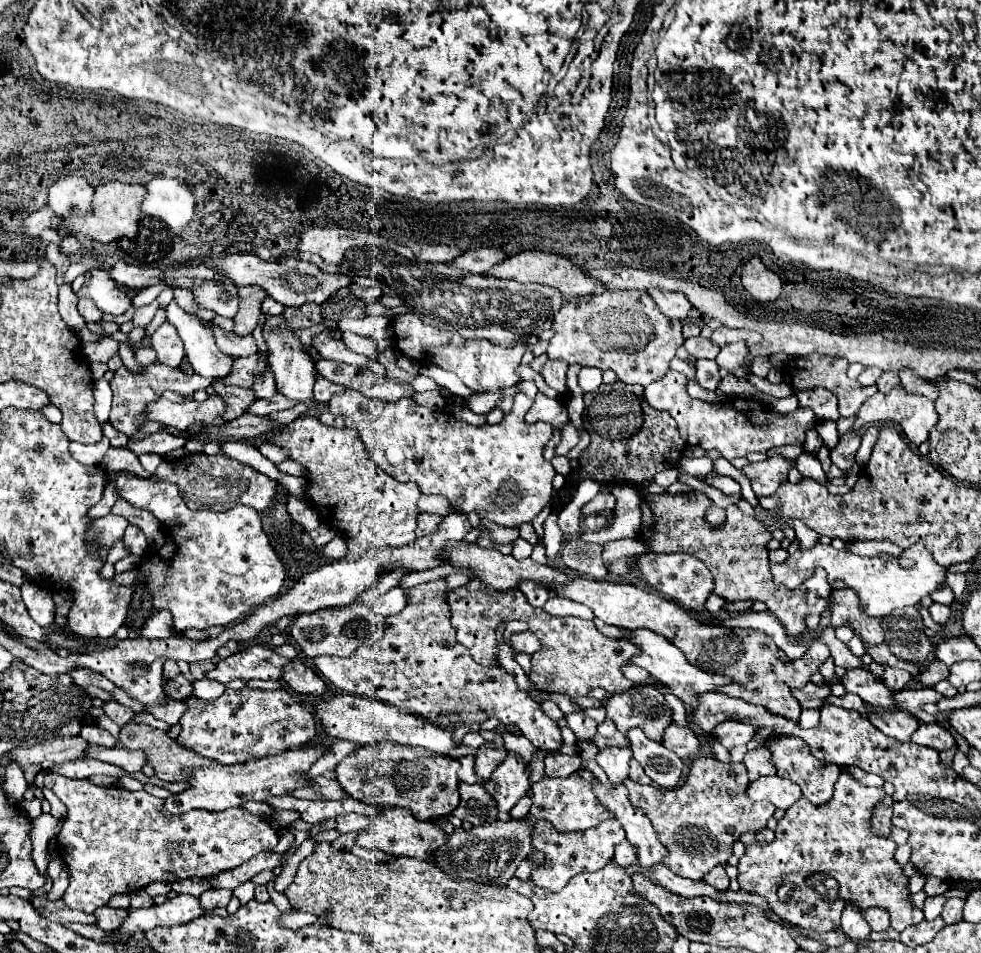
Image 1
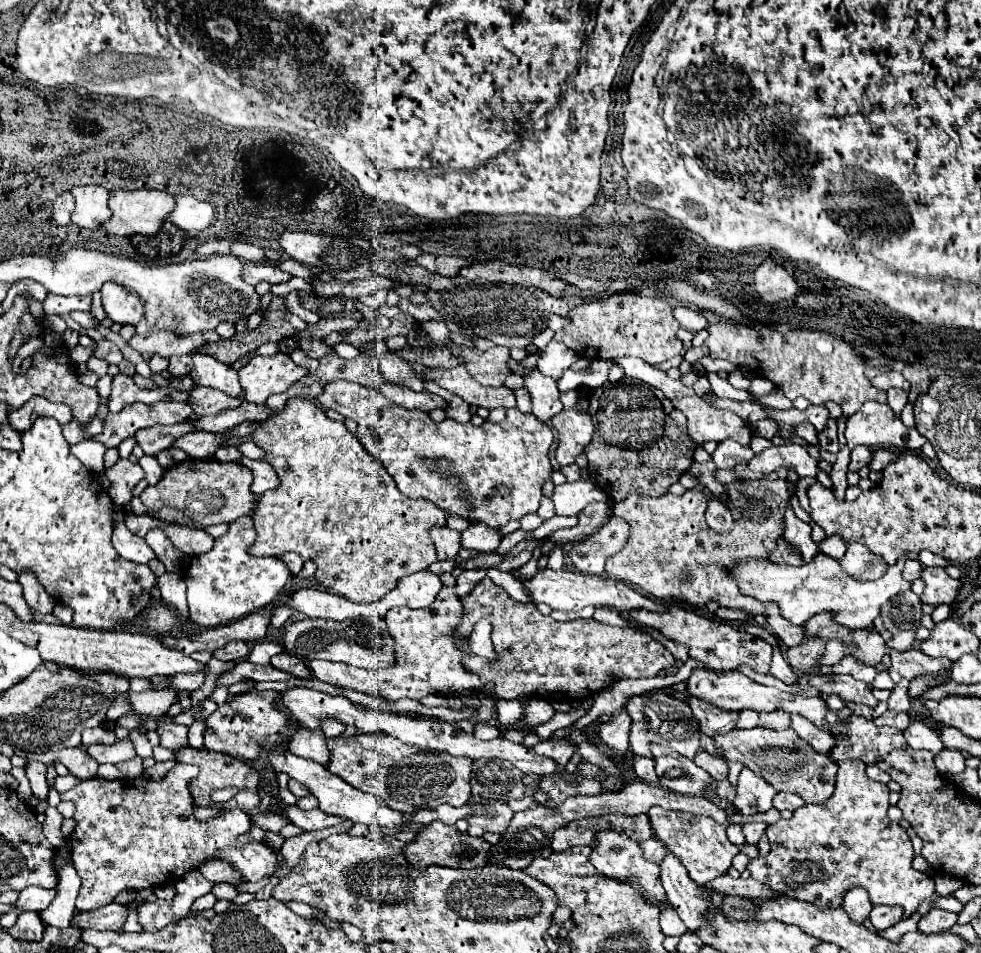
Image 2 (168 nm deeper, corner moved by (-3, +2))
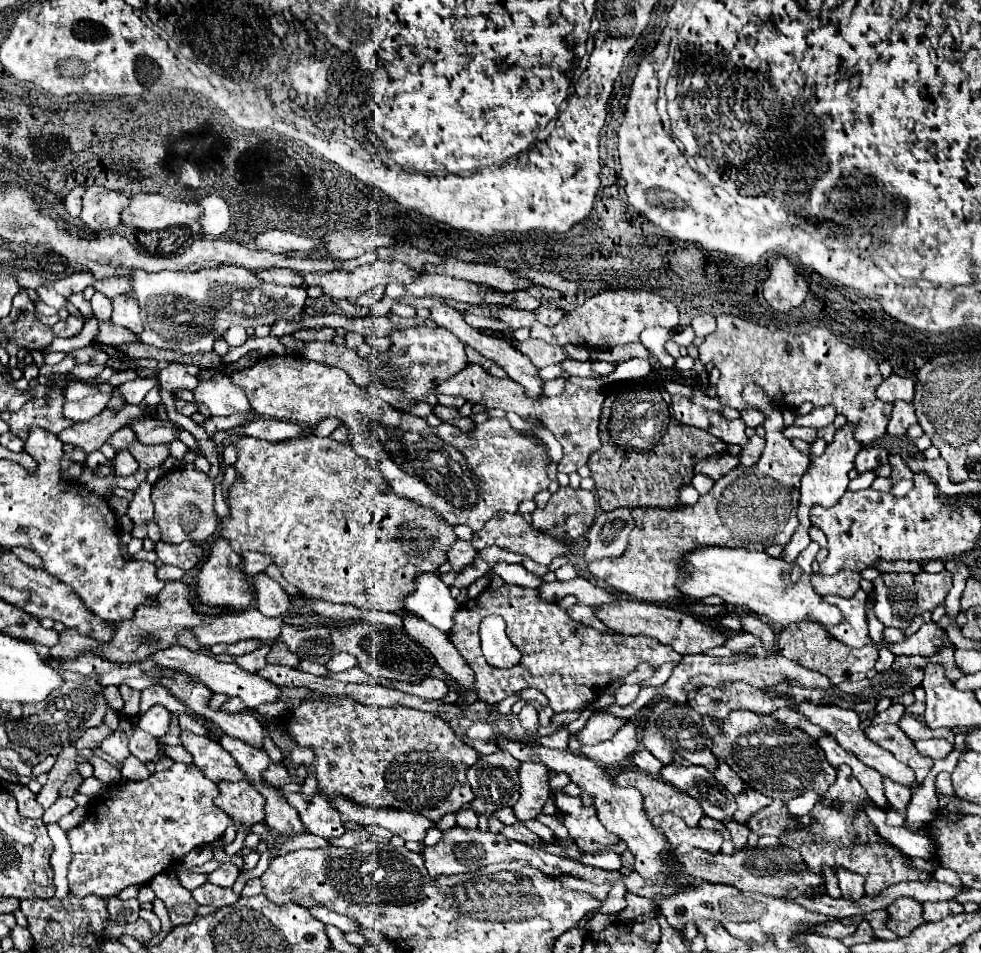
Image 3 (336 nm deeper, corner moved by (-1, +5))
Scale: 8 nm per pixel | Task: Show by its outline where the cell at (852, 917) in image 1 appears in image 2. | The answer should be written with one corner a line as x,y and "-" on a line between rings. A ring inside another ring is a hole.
854,887
852,891
848,891
848,895
844,895
842,907
852,921
862,923
872,909
872,903
868,899
868,891
864,891
862,887

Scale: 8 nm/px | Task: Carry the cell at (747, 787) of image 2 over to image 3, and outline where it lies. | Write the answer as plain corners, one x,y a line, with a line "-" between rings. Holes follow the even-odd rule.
746,786
746,788
736,796
736,804
738,804
738,810
736,810
734,818
736,818
738,822
744,822
748,816
752,816
754,812
758,812
760,808
772,804
772,800
766,798
766,796
762,796
762,794
756,792
754,788
748,788
748,786

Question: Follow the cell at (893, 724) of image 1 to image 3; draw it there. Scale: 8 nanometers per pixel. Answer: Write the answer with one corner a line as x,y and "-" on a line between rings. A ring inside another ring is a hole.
932,738
932,740
916,740
914,742
916,750
922,754
922,756
928,756
928,758
946,758
950,752
952,752
952,744
944,738

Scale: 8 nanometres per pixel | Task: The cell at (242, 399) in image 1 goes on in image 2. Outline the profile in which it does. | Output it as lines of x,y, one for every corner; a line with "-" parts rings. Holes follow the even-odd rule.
196,387
188,393
188,403
192,403
194,413
198,417
202,415
216,415
222,409
232,409
242,403
242,399
226,397
222,391
208,389
208,387

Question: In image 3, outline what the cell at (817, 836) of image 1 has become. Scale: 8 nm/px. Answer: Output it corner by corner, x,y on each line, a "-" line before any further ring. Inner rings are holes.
842,764
836,770
838,770
838,778
834,786
824,794
824,798
830,800
832,806
818,802
810,812
810,824
800,824
796,828
786,830
780,836
780,842
802,854
802,860
808,872
822,876
824,866
832,870
836,868
856,870
858,874
865,877
865,893
868,896
876,896
884,888
904,882
904,880
906,882
930,882
932,880
930,872
910,866
908,856
904,856
898,848
886,842
878,832
868,828
870,818
866,814
866,808
876,806
876,804
870,800
862,784
858,784
858,780
852,776
850,766

